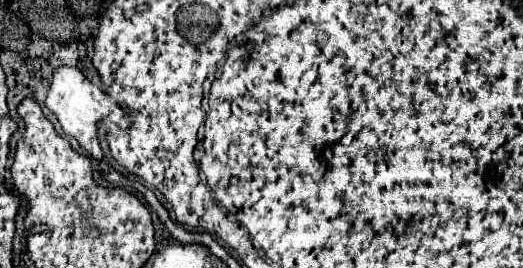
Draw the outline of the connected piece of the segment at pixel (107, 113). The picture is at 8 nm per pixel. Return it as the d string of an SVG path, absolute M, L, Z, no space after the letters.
M59 67L53 75L53 83L49 87L49 95L45 99L45 105L47 109L51 109L63 131L71 137L75 137L79 141L79 145L91 155L95 157L99 163L101 163L101 173L103 173L103 179L107 179L109 183L117 185L119 183L119 173L107 163L103 151L101 151L101 145L99 145L99 137L97 137L97 123L103 121L105 117L123 117L123 109L107 95L103 93L99 87L95 87L85 75L79 73L79 69L73 69L73 67Z

